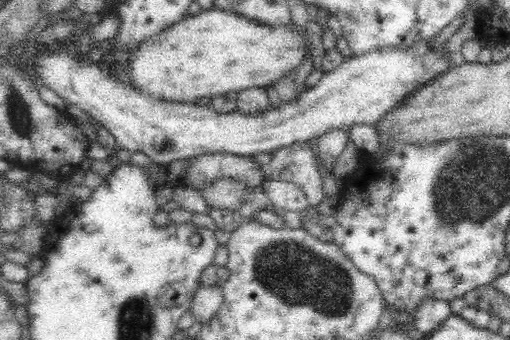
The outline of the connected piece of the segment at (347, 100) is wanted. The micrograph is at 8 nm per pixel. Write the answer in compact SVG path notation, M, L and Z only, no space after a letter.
M428 42L409 48L385 46L359 56L352 55L333 70L324 71L319 81L304 92L298 92L295 100L249 116L237 110L222 113L209 104L153 100L111 78L99 63L94 64L88 58L77 59L69 46L61 52L38 53L29 62L43 90L55 93L66 104L80 108L100 122L113 135L117 146L128 154L143 152L158 165L215 152L241 156L258 152L271 154L294 142L307 143L311 138L319 138L332 128L347 131L347 134L354 124L364 124L370 129L415 89L454 67L444 46L434 51Z

